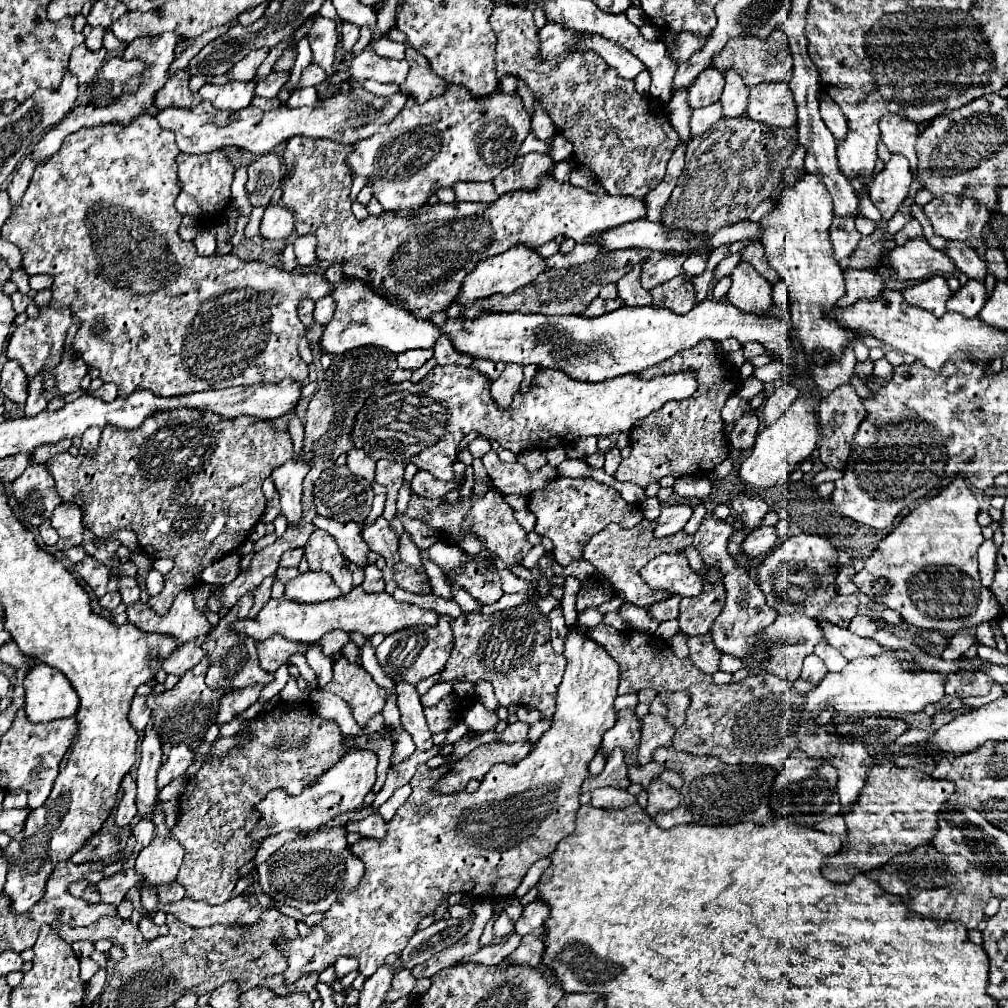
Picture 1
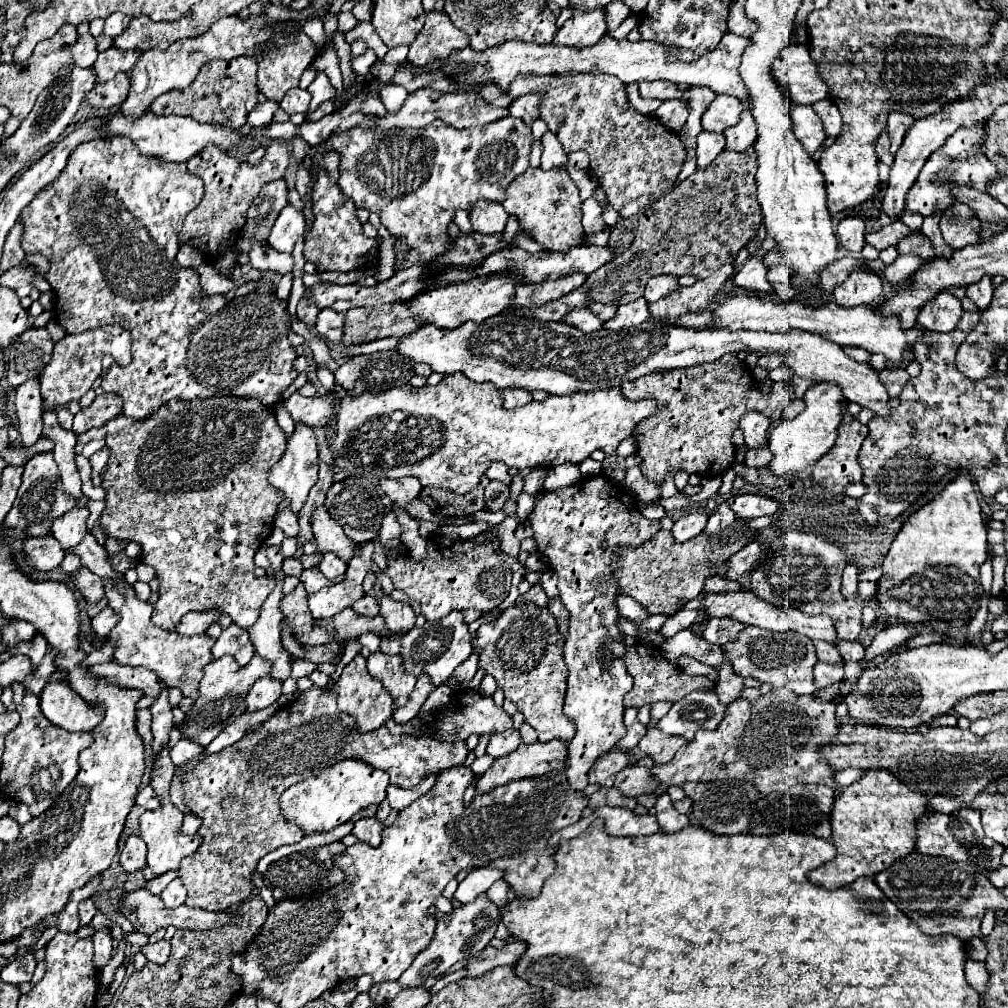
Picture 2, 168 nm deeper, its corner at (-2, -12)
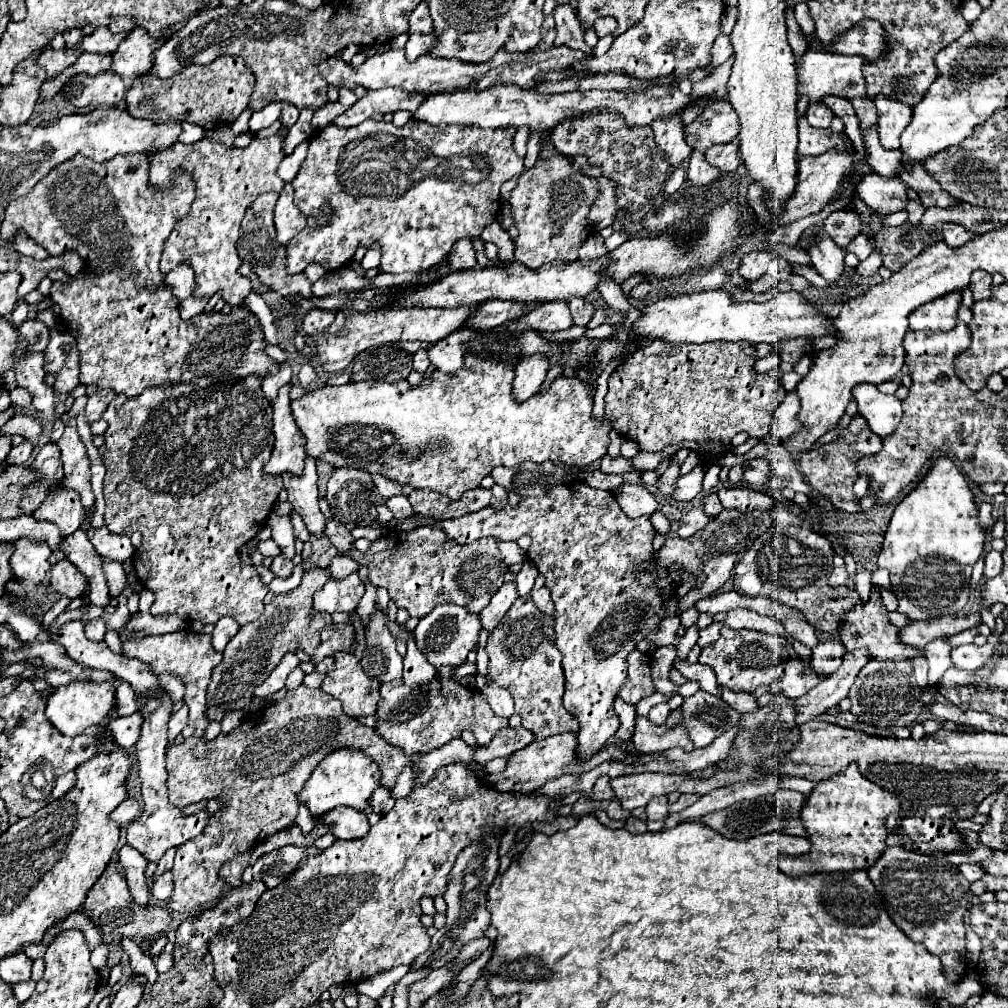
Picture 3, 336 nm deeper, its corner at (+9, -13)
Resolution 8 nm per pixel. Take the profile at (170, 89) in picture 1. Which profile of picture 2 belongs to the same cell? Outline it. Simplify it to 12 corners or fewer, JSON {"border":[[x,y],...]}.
{"border":[[213,61],[157,115],[239,129],[255,109],[257,61]]}

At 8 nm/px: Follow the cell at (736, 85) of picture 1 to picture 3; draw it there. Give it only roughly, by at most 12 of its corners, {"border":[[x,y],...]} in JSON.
{"border":[[736,142],[712,146],[706,160],[720,172],[740,166]]}

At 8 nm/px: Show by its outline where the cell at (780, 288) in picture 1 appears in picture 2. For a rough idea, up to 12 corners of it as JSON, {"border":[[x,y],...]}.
{"border":[[789,281],[773,283],[775,293],[781,301],[791,301],[795,297]]}

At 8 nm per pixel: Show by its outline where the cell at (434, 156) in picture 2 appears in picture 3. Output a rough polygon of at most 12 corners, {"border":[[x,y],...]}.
{"border":[[376,120],[310,138],[286,272],[382,272],[480,236],[512,130]]}

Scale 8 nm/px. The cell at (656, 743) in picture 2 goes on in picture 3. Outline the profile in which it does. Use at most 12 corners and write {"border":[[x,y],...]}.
{"border":[[636,718],[632,736],[640,754],[668,748],[694,750],[684,728],[656,726]]}

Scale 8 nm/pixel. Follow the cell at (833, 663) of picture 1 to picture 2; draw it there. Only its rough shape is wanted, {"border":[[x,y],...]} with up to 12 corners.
{"border":[[813,639],[819,661],[843,661],[833,643]]}

